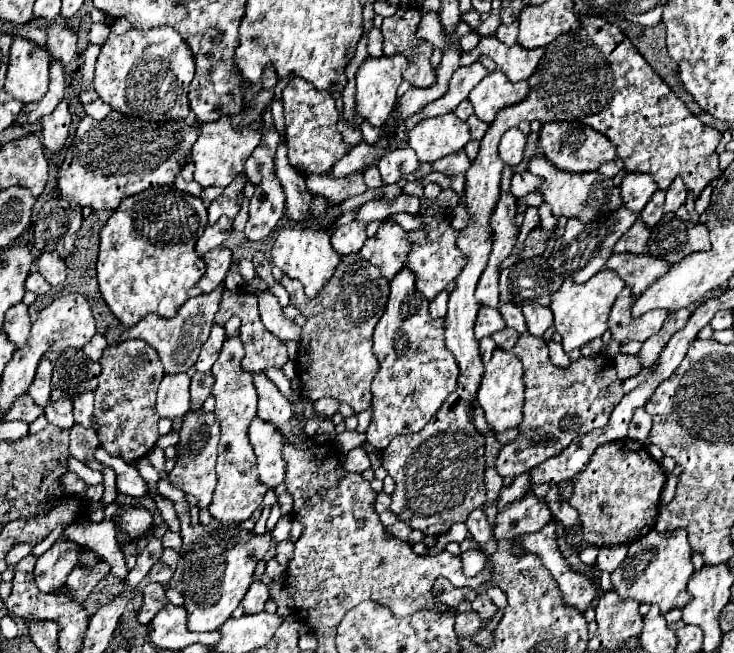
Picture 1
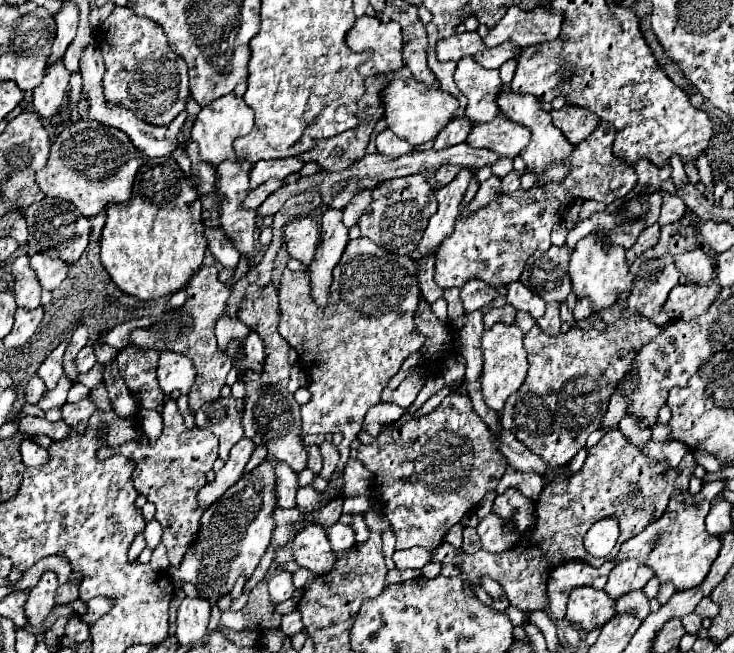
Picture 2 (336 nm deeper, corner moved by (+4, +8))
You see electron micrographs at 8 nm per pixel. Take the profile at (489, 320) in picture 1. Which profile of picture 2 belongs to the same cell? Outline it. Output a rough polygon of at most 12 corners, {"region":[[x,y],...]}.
{"region":[[478,278],[462,286],[466,314],[482,310],[496,290]]}

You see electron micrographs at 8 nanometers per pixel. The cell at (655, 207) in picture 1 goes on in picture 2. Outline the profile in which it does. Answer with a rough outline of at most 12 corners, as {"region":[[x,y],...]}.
{"region":[[664,192],[658,224],[680,220],[686,204],[678,194]]}

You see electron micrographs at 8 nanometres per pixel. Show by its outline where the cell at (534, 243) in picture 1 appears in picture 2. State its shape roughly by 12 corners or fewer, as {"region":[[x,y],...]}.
{"region":[[600,122],[560,182],[498,194],[436,250],[442,288],[520,278],[574,198],[636,186]]}

